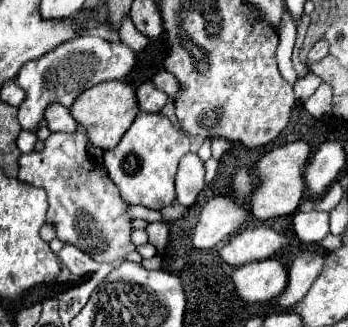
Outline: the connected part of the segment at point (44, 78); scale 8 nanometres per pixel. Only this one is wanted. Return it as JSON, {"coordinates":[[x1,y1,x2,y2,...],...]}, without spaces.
{"coordinates":[[77,36,55,50,41,56,41,60,33,60,25,64,17,76,17,84,25,92,25,100,19,106,19,124,23,130,37,132,39,122,43,120,43,112,49,104,59,102,65,108,71,108,75,98,85,90,107,82,125,78,137,62,135,50,131,50,123,42,107,42,97,36]]}

